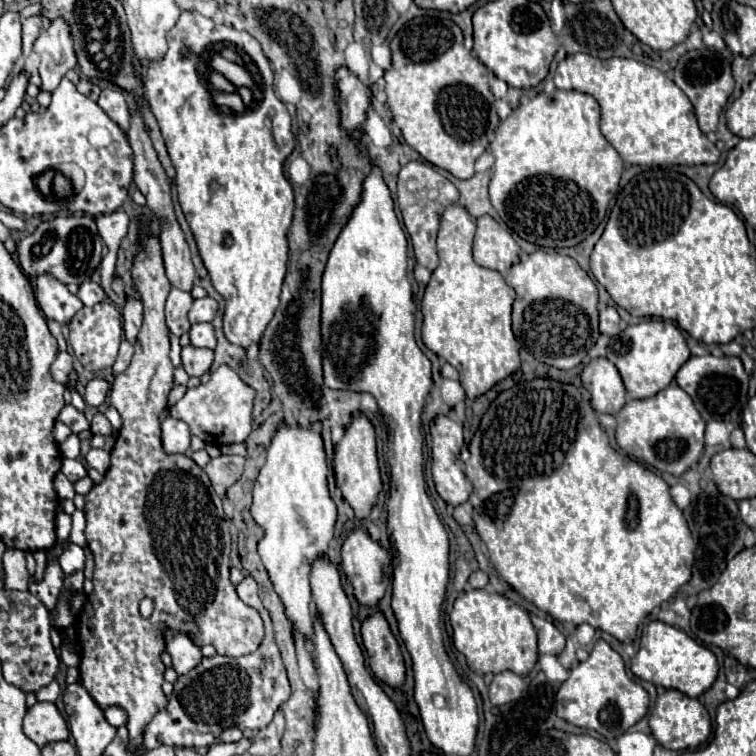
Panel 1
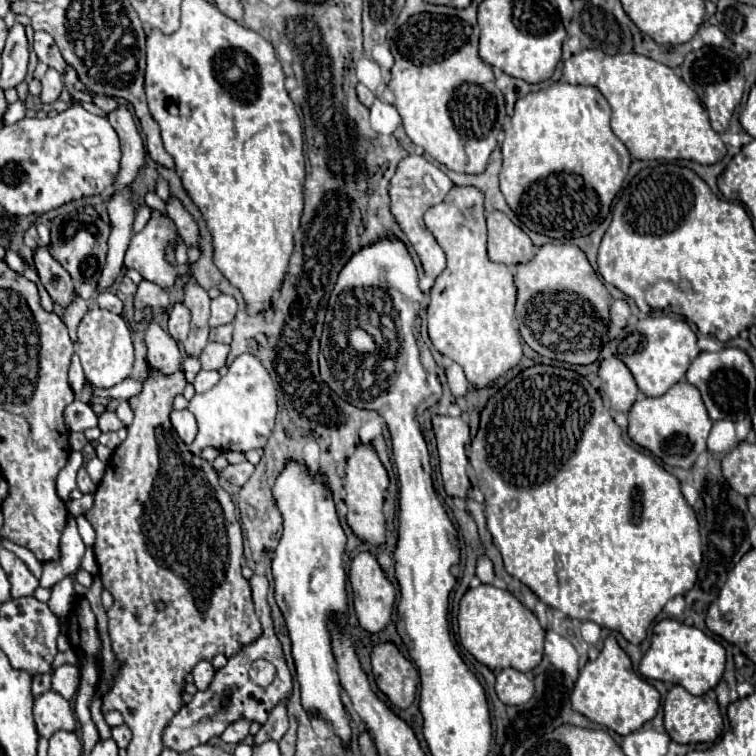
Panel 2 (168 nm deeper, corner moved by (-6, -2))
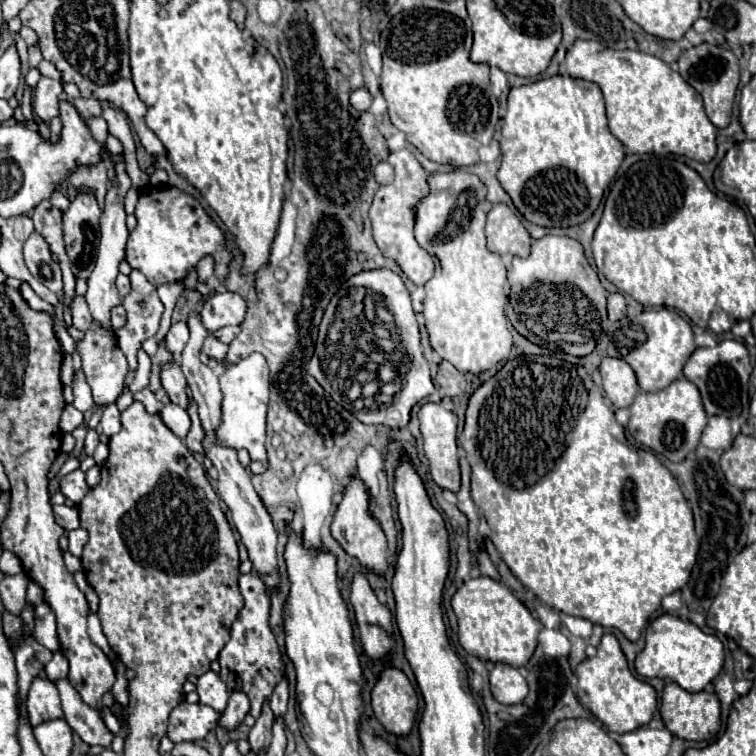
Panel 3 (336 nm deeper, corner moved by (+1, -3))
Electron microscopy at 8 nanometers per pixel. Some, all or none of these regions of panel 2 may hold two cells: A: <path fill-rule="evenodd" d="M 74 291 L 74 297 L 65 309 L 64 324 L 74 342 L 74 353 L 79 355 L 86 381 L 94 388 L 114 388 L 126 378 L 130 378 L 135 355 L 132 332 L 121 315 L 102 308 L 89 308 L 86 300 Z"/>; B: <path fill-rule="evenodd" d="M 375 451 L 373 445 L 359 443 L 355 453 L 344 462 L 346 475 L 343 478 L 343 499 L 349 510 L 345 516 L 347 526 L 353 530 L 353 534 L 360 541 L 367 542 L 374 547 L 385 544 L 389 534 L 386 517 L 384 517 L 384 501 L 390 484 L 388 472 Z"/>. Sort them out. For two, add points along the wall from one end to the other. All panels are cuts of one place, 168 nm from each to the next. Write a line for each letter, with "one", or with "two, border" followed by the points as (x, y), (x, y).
A: two, border (90, 309), (78, 323), (75, 343)
B: one

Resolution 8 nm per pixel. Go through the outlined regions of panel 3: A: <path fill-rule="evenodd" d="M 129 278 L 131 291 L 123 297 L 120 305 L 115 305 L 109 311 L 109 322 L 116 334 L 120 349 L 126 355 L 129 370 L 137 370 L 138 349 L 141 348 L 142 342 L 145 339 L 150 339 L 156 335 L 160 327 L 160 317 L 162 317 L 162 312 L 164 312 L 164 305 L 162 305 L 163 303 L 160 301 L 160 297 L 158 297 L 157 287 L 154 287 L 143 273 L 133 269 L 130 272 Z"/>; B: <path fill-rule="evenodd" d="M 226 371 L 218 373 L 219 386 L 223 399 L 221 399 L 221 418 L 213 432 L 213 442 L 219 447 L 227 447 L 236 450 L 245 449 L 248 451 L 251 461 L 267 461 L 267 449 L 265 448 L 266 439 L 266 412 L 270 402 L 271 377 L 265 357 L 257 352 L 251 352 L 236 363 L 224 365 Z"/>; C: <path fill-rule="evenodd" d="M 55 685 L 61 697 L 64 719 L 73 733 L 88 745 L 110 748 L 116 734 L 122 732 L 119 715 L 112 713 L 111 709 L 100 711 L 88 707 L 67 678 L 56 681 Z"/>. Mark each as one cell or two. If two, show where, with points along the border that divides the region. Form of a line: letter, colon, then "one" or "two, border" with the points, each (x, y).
A: two, border (121, 304), (125, 311), (125, 322), (114, 331)
B: one
C: two, border (100, 711), (103, 722), (115, 734)

